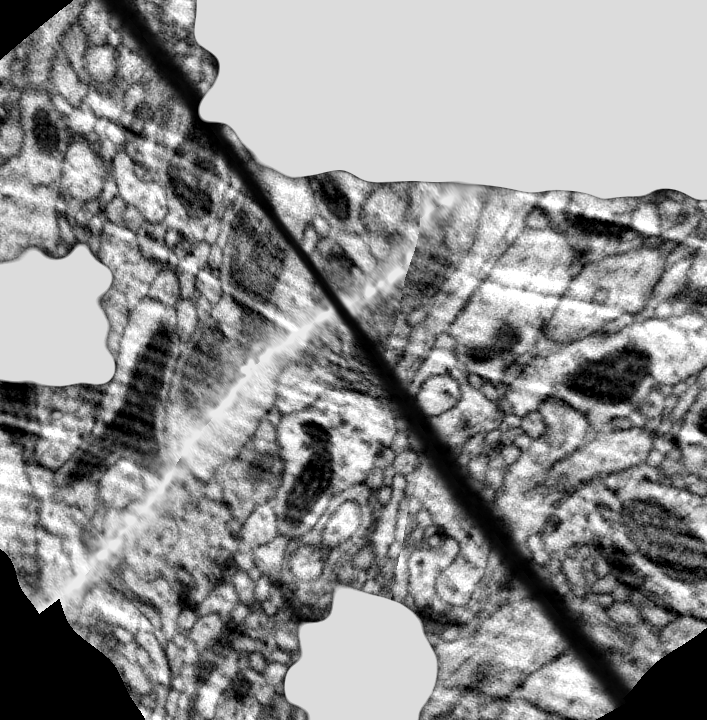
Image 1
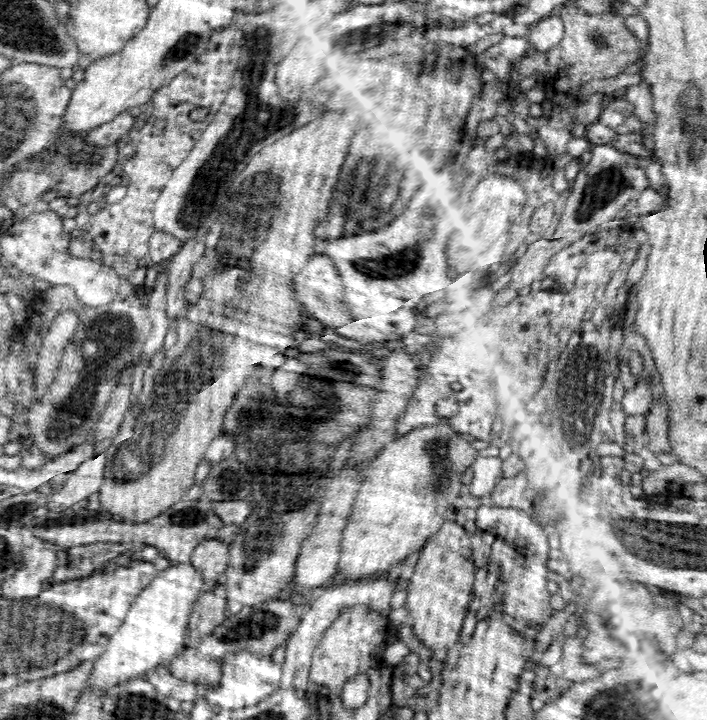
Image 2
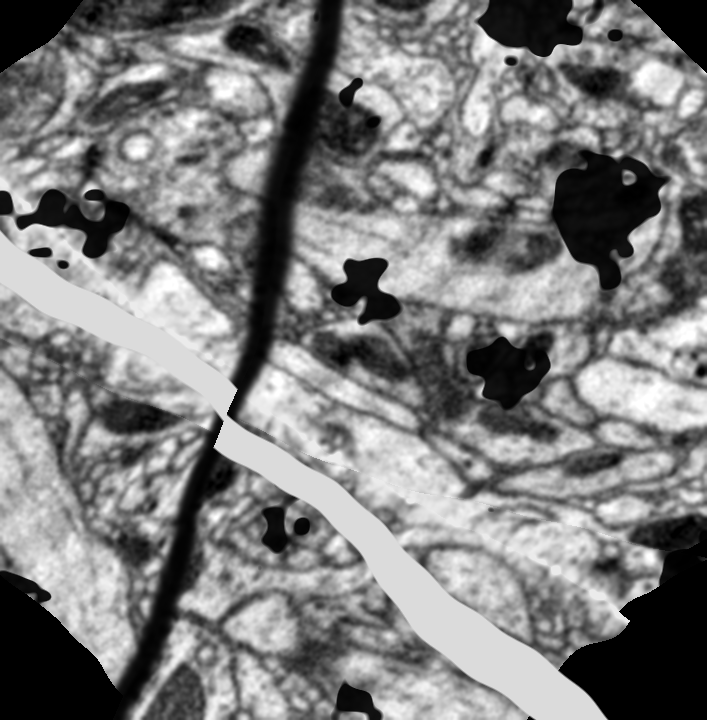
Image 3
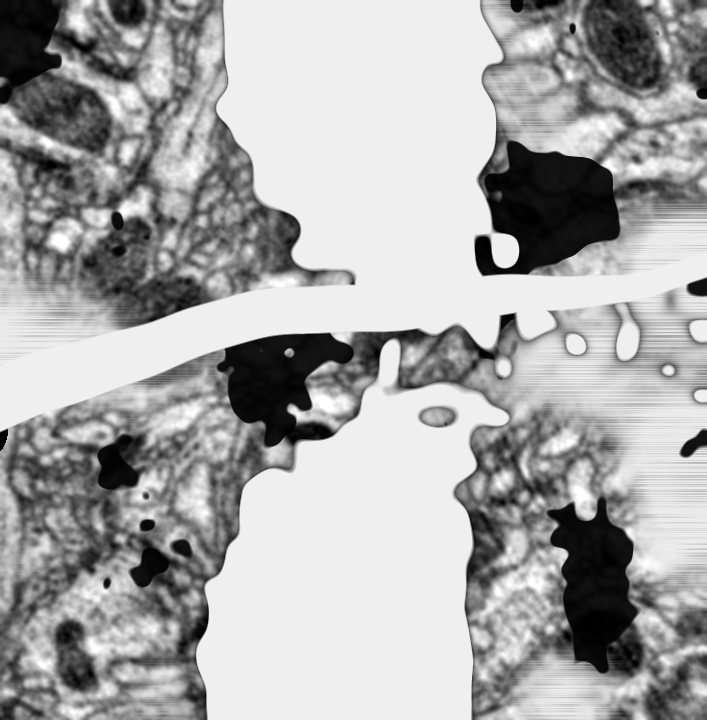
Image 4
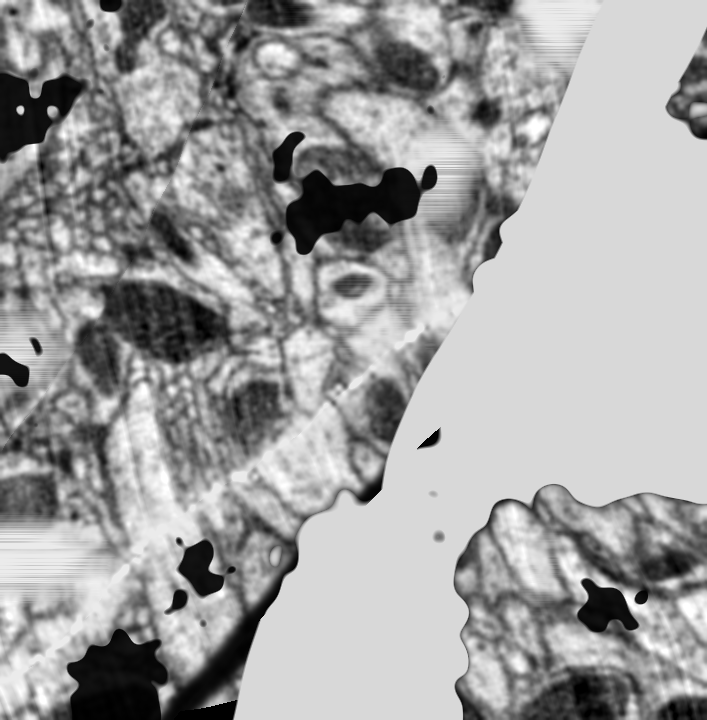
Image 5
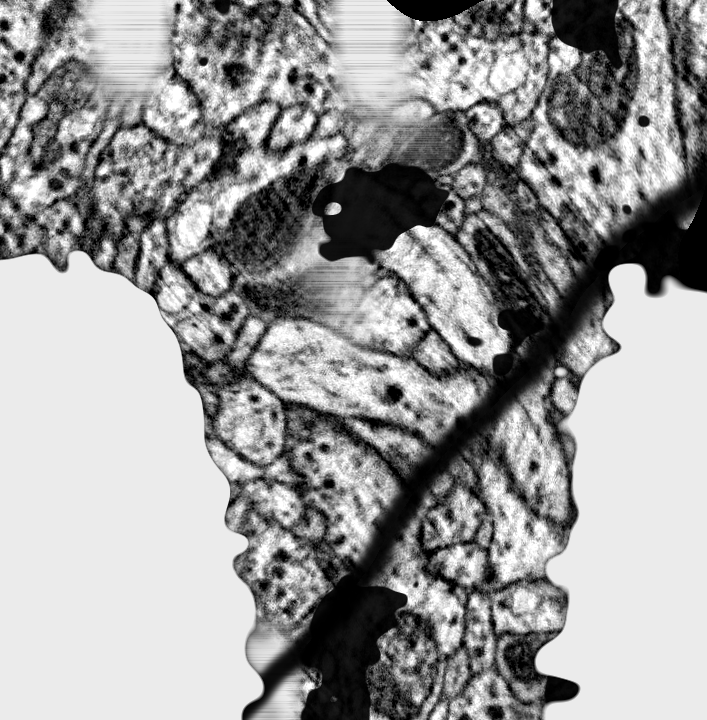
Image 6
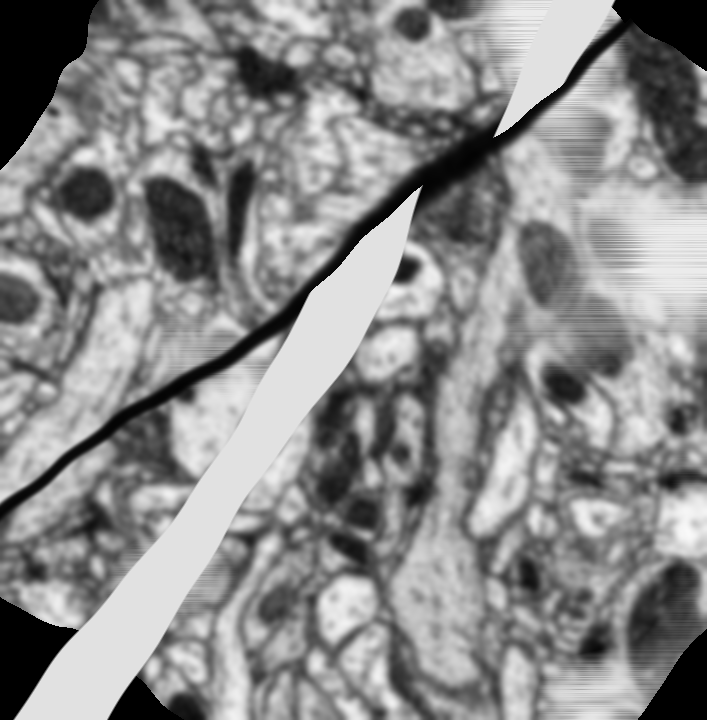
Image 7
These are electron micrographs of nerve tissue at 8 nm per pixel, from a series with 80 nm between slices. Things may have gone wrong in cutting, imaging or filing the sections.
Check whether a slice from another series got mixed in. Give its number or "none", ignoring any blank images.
6

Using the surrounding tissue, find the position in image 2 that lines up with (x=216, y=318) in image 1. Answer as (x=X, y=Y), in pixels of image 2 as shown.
(x=213, y=271)

